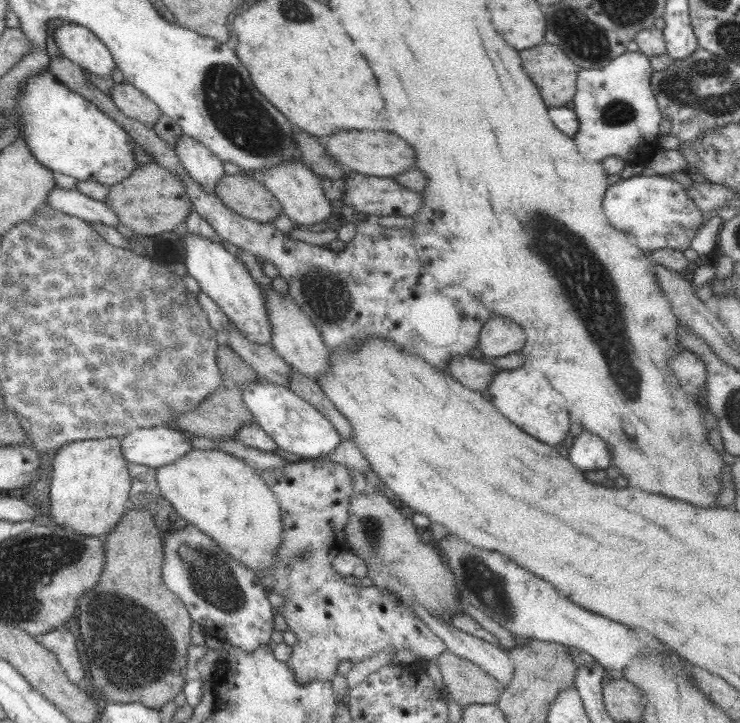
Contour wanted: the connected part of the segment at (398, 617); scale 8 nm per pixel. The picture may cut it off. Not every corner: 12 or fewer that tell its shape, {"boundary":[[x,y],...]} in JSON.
{"boundary":[[324,458],[260,477],[281,542],[260,583],[296,641],[299,683],[339,662],[446,646],[411,608],[347,584],[349,468]]}

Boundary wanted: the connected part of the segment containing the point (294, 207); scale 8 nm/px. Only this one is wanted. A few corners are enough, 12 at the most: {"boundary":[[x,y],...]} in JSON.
{"boundary":[[302,161],[255,172],[294,226],[325,221],[331,204]]}

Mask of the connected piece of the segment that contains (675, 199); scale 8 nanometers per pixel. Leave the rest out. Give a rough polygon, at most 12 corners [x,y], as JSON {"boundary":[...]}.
{"boundary":[[645,172],[607,187],[611,226],[646,254],[680,251],[703,212],[678,182]]}

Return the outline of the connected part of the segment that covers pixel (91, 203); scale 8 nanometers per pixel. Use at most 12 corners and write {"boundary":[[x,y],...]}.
{"boundary":[[55,185],[47,193],[51,208],[109,226],[116,214],[103,201]]}

